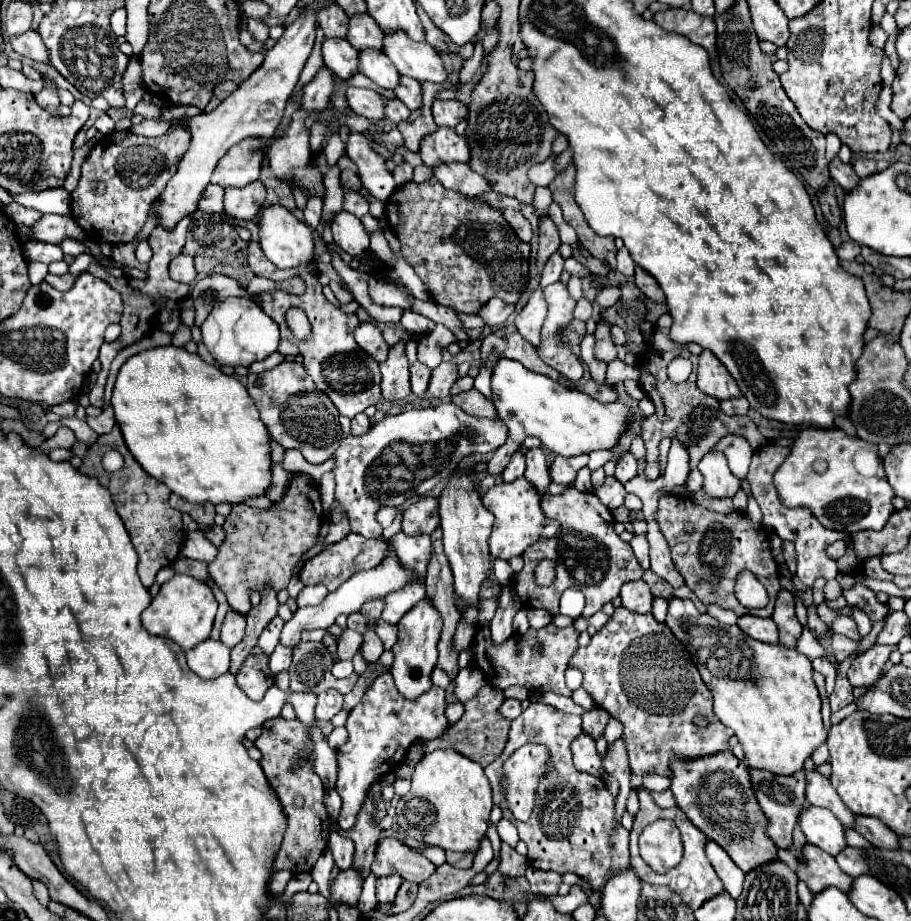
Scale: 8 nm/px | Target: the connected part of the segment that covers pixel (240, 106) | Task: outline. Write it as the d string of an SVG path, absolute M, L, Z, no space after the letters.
M307 8L303 16L299 16L293 24L285 28L285 34L277 40L277 44L271 50L267 50L263 64L243 84L239 84L239 88L229 98L225 98L213 112L209 114L201 112L199 116L183 118L183 122L191 130L191 146L187 154L181 158L175 176L167 182L165 192L159 198L157 216L163 228L173 228L181 218L197 210L197 202L209 184L215 164L233 144L239 144L241 140L253 136L275 134L283 118L285 104L313 50L315 30L317 30L317 20L313 10L315 8Z

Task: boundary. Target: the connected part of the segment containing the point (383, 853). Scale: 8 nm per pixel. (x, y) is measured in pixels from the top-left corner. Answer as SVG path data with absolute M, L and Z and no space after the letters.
M383 838L377 846L375 862L371 864L371 872L375 876L399 874L403 880L417 884L427 880L435 872L435 868L437 866L421 852L397 838Z

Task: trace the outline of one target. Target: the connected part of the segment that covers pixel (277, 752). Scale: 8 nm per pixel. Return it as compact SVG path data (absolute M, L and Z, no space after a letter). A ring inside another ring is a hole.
M281 716L267 720L263 724L263 734L255 740L255 746L263 754L259 764L269 780L269 784L277 792L285 814L289 816L289 826L287 826L283 844L281 844L281 850L275 858L275 866L273 866L275 872L285 870L285 868L291 870L293 874L311 872L313 864L327 848L331 820L329 820L329 814L323 804L325 786L313 766L313 762L315 762L313 760L313 744L315 742L311 740L311 732L307 726L303 726L297 718L285 720ZM297 796L303 798L303 806L299 806L299 808L295 804Z

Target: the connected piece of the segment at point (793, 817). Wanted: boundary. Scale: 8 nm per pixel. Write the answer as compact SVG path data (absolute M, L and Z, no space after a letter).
M749 768L751 774L751 788L755 790L755 798L767 818L767 836L779 846L789 848L791 846L791 834L797 824L799 812L805 804L805 772L799 770L791 776L777 776L767 770L755 770Z

